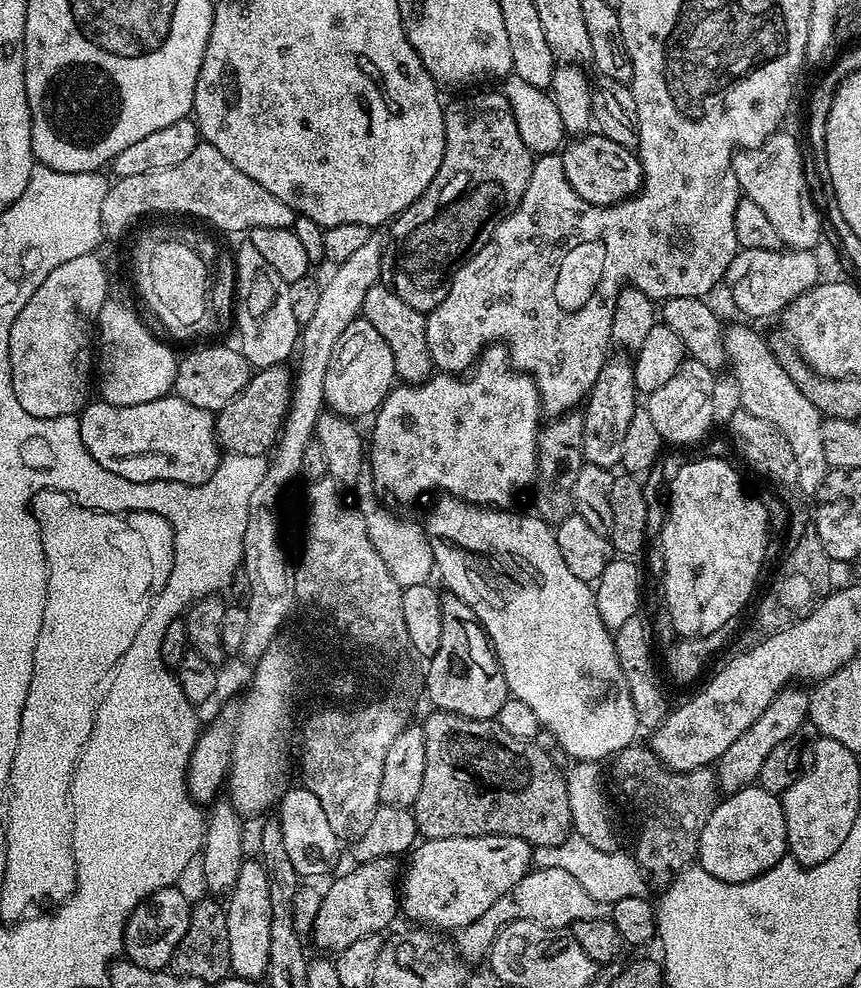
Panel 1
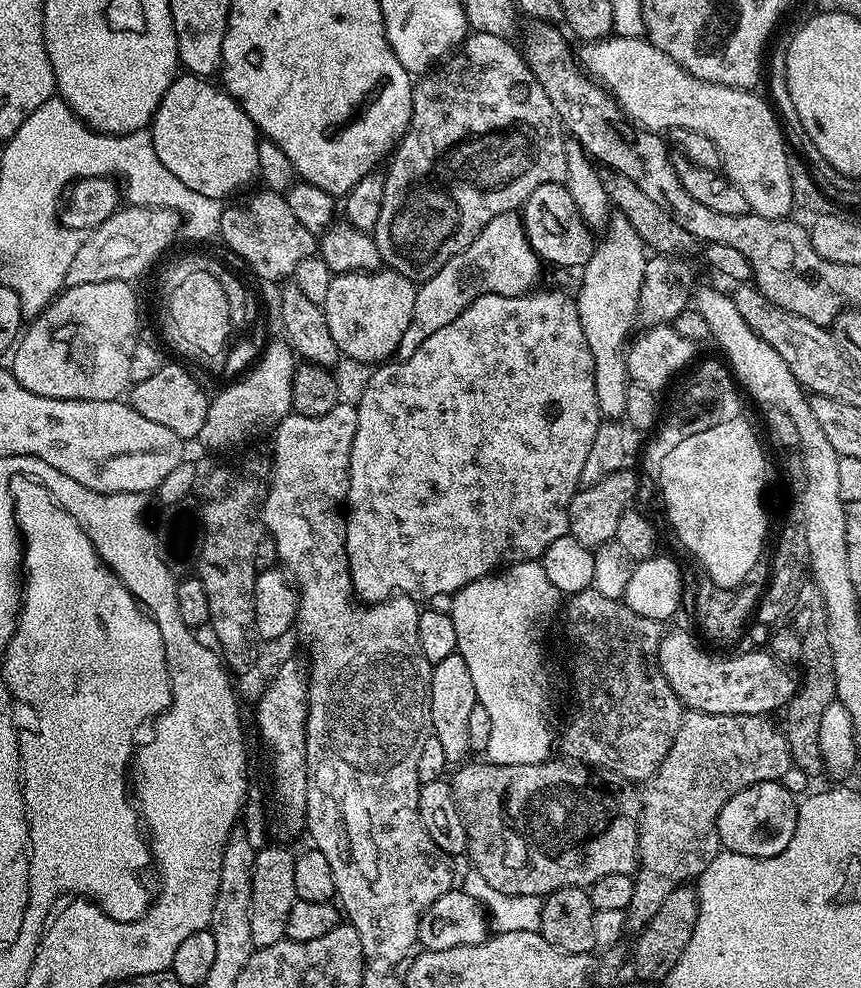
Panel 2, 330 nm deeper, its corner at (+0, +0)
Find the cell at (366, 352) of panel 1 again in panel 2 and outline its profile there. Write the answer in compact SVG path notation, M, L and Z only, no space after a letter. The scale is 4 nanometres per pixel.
M384 266L375 272L341 272L333 275L330 291L323 302L330 338L338 346L341 357L360 364L379 365L395 353L406 326L414 314L417 285L402 274Z

